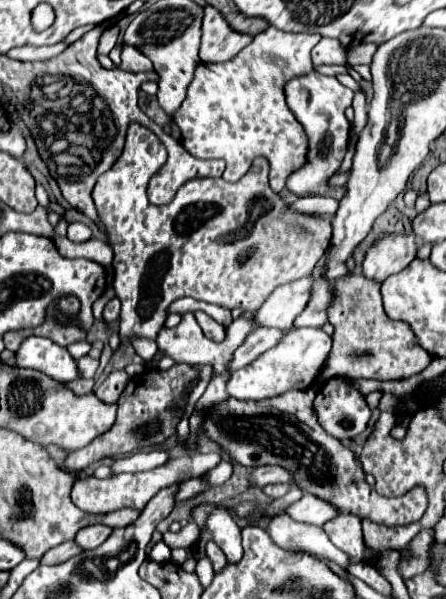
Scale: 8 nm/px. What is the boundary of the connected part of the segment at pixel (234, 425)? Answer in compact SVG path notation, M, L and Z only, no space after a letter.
M306 389L288 391L264 401L240 401L228 397L204 413L202 431L210 441L228 451L244 467L284 467L292 473L296 487L334 505L340 513L352 513L386 527L400 527L420 521L428 505L424 489L416 487L398 499L378 495L366 483L362 465L356 461L352 449L340 439L328 435L318 425L316 415L312 413L314 395L314 389Z

